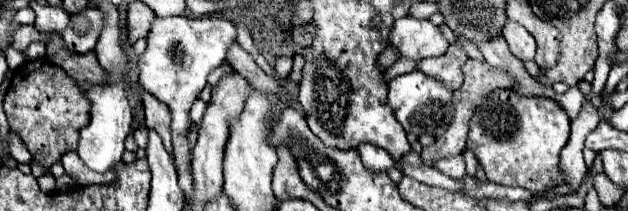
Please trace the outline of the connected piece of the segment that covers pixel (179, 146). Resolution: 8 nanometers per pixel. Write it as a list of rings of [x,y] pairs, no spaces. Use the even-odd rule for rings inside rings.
[[[156,17],[148,33],[148,47],[138,61],[140,85],[156,99],[164,101],[172,111],[172,143],[178,169],[178,181],[186,195],[192,193],[192,173],[188,163],[188,129],[192,125],[190,107],[198,93],[206,85],[206,77],[212,69],[220,67],[226,59],[226,51],[236,41],[236,27],[226,19],[216,17]]]

